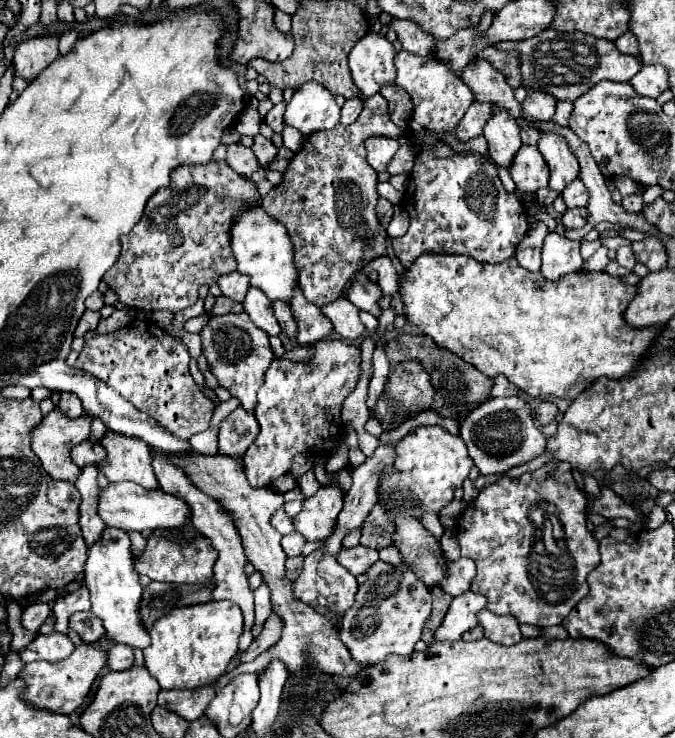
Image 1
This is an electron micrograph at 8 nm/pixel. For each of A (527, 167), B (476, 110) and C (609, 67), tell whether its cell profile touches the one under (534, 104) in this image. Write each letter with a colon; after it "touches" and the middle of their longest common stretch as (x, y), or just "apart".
A: apart
B: apart
C: touches (545, 92)

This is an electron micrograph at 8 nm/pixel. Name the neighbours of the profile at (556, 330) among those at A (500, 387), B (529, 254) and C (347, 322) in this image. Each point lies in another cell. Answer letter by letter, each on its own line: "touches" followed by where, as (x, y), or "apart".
A: touches (508, 380)
B: touches (524, 267)
C: apart

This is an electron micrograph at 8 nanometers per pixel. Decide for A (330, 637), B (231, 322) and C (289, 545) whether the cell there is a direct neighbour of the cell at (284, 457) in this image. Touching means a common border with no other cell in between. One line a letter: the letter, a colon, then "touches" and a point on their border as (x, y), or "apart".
A: touches (249, 482)
B: touches (262, 384)
C: apart

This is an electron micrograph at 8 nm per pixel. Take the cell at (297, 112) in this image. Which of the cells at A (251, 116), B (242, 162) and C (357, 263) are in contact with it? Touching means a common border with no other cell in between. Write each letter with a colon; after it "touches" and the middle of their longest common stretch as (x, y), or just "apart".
A: apart
B: apart
C: touches (322, 129)

